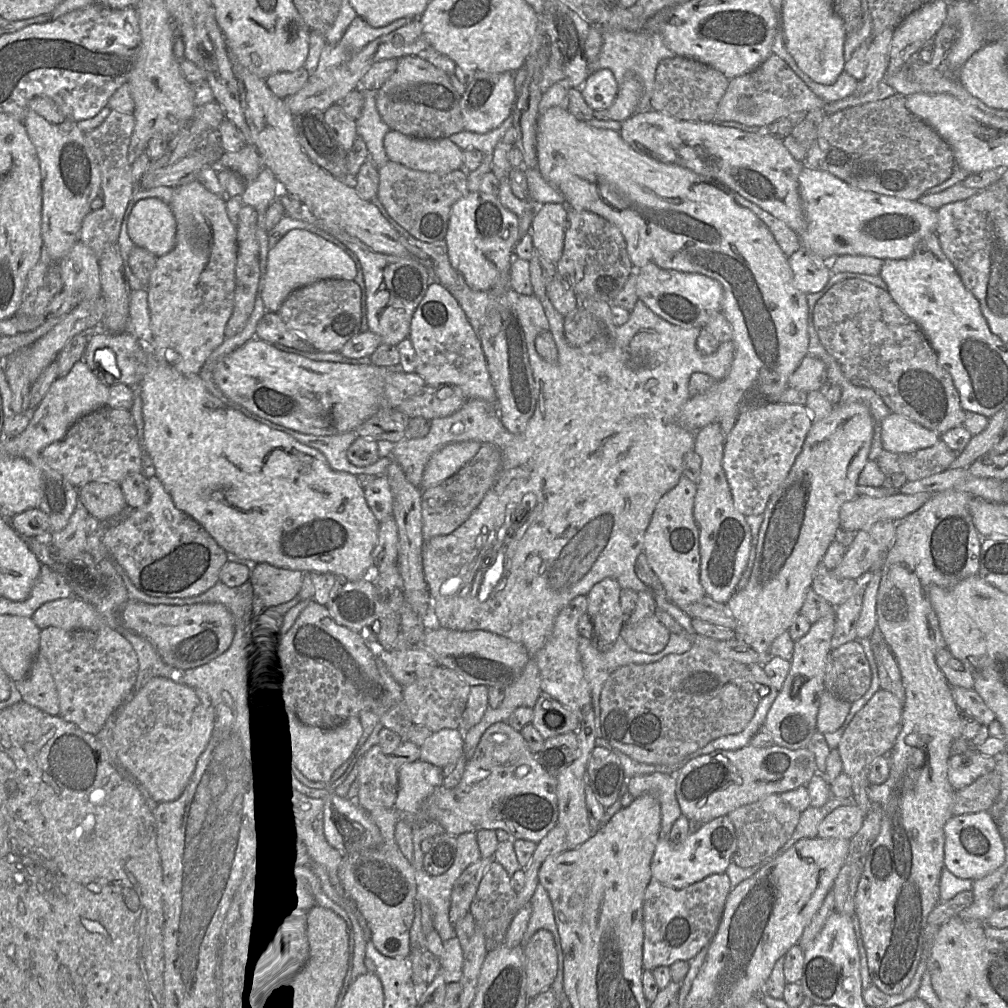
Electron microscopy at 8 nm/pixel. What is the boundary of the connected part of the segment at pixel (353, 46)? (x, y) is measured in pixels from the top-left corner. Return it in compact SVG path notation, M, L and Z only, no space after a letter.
M357 15L339 42L336 44L326 43L321 52L318 65L312 74L320 75L328 69L342 65L371 41L389 34L401 26L407 25L411 22L411 19L403 17L394 20L386 26L372 27Z

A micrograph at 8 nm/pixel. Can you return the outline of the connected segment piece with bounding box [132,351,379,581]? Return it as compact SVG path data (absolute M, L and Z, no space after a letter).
M151 351L150 353L150 368L148 372L142 379L141 383L137 387L132 387L132 388L134 389L134 392L136 388L139 389L140 396L142 399L142 417L143 417L144 435L143 435L142 441L140 441L139 439L139 443L140 443L142 452L146 451L153 462L153 465L155 467L155 476L162 482L165 490L170 494L175 506L179 510L183 511L184 513L189 515L191 518L196 520L214 538L217 544L221 546L228 553L228 555L230 556L230 559L236 559L251 565L257 564L257 563L268 563L275 567L298 570L304 573L310 573L310 572L331 573L331 574L334 574L335 576L343 576L347 578L348 580L352 580L352 581L359 580L364 577L369 577L371 575L372 566L373 566L373 553L378 540L379 522L375 518L374 514L372 513L371 509L369 508L366 502L365 495L364 495L364 488L360 486L357 476L347 472L333 470L328 464L328 461L325 458L325 456L319 450L299 442L298 440L296 440L294 437L292 437L291 435L287 433L278 431L273 428L269 428L263 423L248 417L247 415L243 414L239 410L226 405L220 399L218 399L217 397L215 397L209 392L203 380L199 376L199 374L192 374L192 375L181 374L178 371L176 371L163 358L157 358L154 355L153 351Z

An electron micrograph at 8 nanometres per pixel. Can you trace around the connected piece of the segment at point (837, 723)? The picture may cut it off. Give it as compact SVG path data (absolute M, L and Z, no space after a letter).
M824 689L820 696L816 718L817 731L829 733L837 730L843 724L851 705L852 703L842 700Z

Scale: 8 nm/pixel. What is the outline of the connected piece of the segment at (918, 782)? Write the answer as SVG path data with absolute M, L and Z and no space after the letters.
M945 490L931 495L929 500L918 510L907 515L897 522L895 538L887 551L881 565L881 581L877 594L876 614L877 628L881 631L891 652L898 664L902 684L905 689L905 699L902 708L901 730L895 740L892 749L882 756L887 756L889 761L889 776L881 784L869 784L868 798L873 803L878 803L882 809L880 832L871 845L865 859L861 877L855 895L855 916L858 919L861 937L867 956L867 963L872 984L880 991L888 995L901 993L911 982L919 961L921 959L924 939L926 934L927 919L932 909L939 903L939 880L944 867L945 823L954 815L954 796L956 790L948 780L948 761L951 756L950 748L956 738L961 735L960 709L952 696L951 685L946 680L935 659L939 649L946 648L945 641L940 631L939 621L928 597L928 588L937 585L942 588L952 588L960 581L978 574L982 537L977 532L969 512L969 503L973 495L963 491Z

